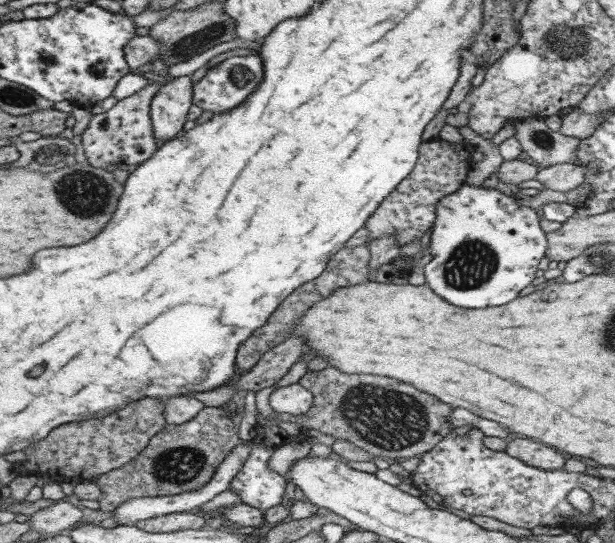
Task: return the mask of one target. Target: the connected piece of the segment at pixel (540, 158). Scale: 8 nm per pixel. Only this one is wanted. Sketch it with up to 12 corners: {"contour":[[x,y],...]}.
{"contour":[[542,119],[512,122],[522,152],[543,167],[574,164],[579,141]]}

